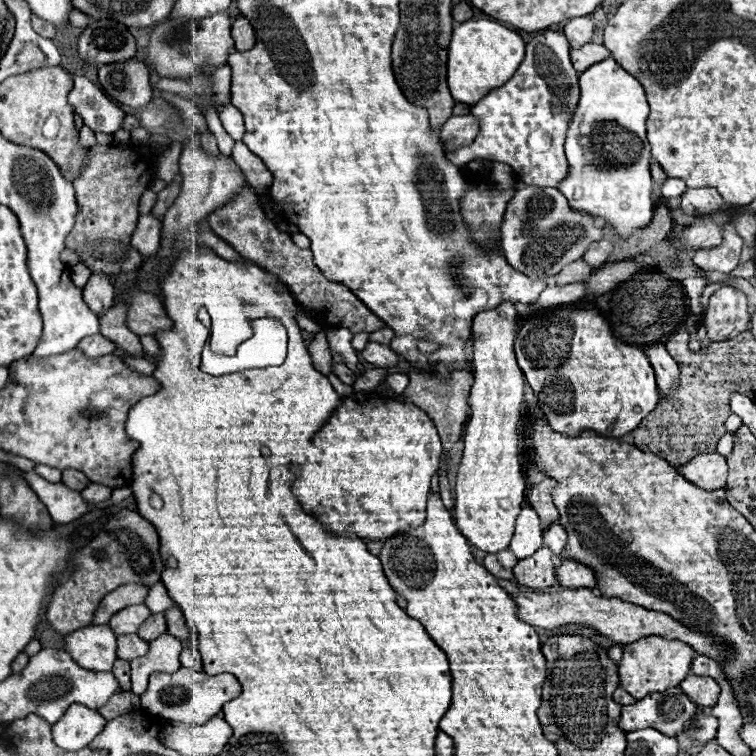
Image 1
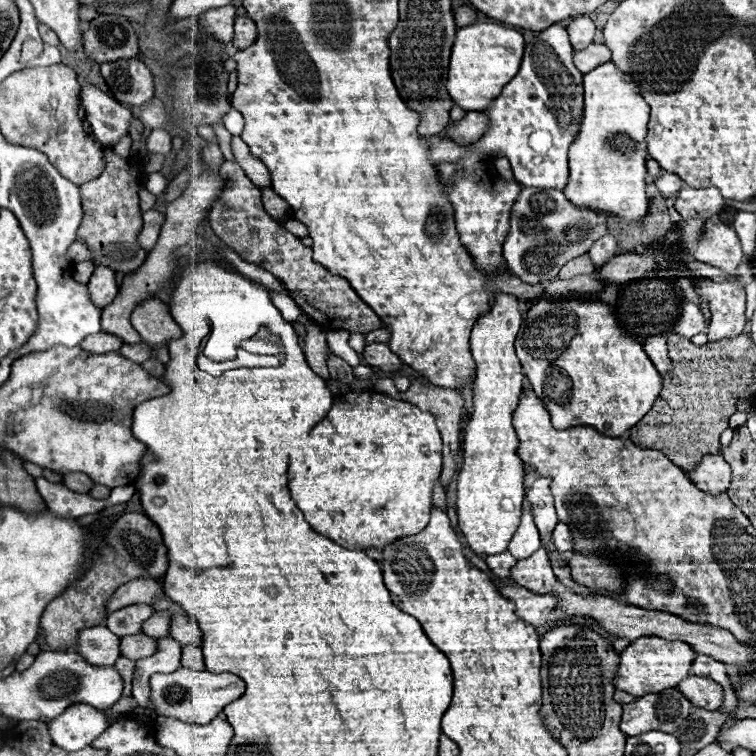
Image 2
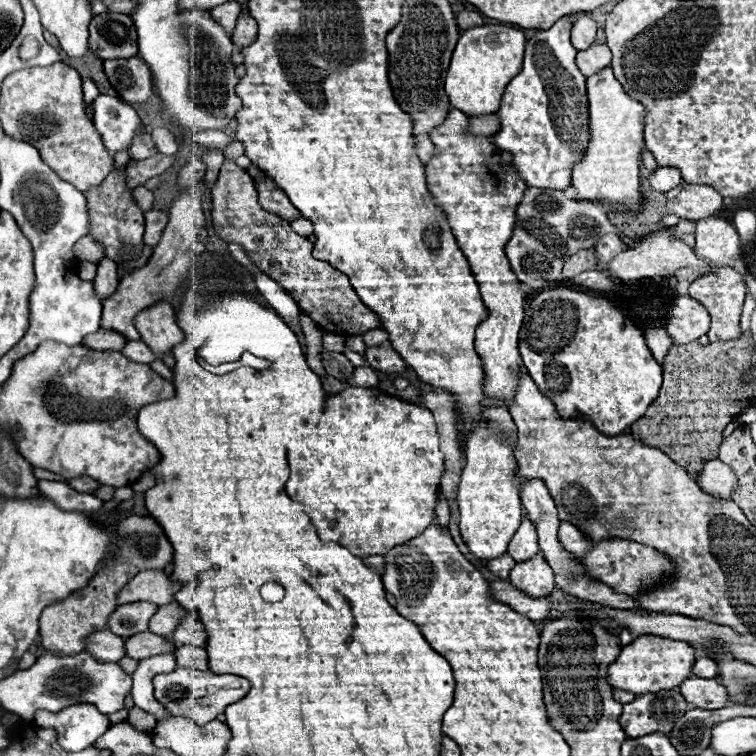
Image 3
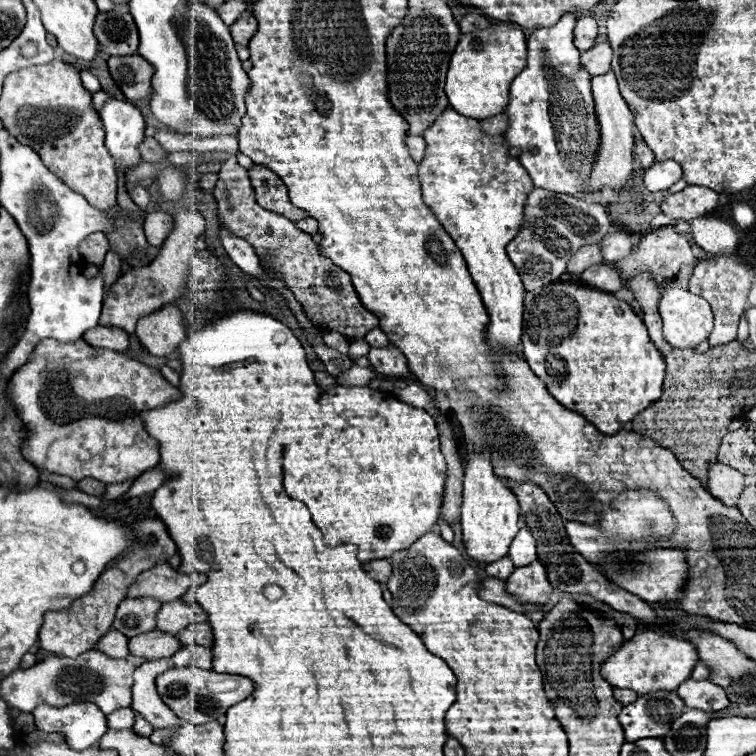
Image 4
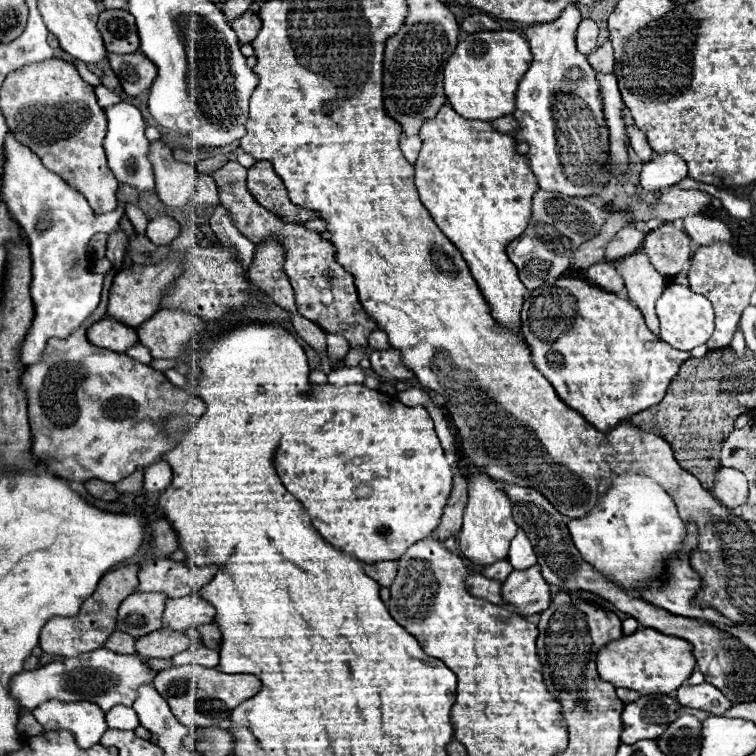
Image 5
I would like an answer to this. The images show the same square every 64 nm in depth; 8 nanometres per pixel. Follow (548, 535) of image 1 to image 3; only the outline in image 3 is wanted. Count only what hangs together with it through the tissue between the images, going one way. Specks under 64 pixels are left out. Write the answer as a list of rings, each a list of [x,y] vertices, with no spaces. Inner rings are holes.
[[[568,522],[560,524],[560,528],[558,528],[558,540],[560,540],[564,550],[568,550],[568,552],[572,552],[576,556],[584,556],[586,552],[592,550],[592,544],[584,538],[584,534],[576,526],[572,526]]]

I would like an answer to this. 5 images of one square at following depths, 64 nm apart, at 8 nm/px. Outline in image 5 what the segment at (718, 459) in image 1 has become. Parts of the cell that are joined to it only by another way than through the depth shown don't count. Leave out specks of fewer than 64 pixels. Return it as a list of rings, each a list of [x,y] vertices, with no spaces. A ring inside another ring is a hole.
[[[718,468],[714,488],[710,490],[714,498],[718,498],[726,508],[738,508],[746,502],[748,482],[746,476],[734,468]]]

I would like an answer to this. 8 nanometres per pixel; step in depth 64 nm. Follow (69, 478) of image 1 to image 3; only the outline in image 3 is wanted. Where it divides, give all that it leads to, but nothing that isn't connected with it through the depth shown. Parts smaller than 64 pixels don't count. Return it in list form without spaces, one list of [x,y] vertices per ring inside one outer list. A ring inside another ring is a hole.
[[[78,476],[78,478],[70,478],[70,480],[68,480],[68,486],[74,488],[74,490],[78,490],[78,492],[92,494],[92,492],[96,492],[96,488],[98,488],[100,484],[98,484],[96,480],[88,478],[88,476]]]

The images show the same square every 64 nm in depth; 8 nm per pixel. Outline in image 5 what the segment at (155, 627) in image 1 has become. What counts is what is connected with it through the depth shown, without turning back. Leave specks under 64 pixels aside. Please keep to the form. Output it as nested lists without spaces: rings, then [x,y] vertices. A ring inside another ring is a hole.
[[[198,594],[168,600],[164,608],[164,628],[186,632],[198,624],[214,622],[214,610]]]

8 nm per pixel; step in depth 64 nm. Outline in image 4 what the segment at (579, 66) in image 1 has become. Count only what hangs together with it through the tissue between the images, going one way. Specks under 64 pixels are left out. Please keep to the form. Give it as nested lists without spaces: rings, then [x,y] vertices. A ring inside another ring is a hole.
[[[608,42],[596,44],[588,52],[580,54],[580,62],[590,76],[606,74],[610,70],[610,60],[612,60],[612,50],[610,50]]]

